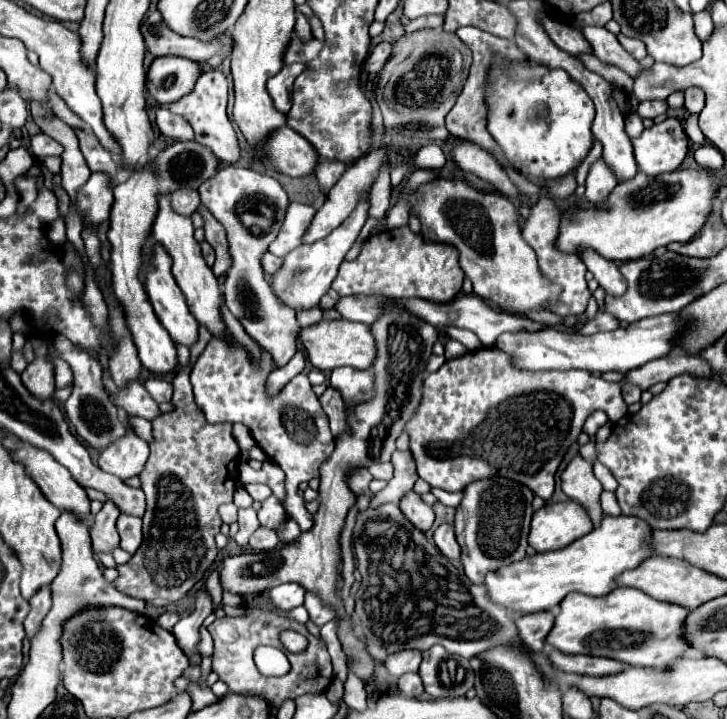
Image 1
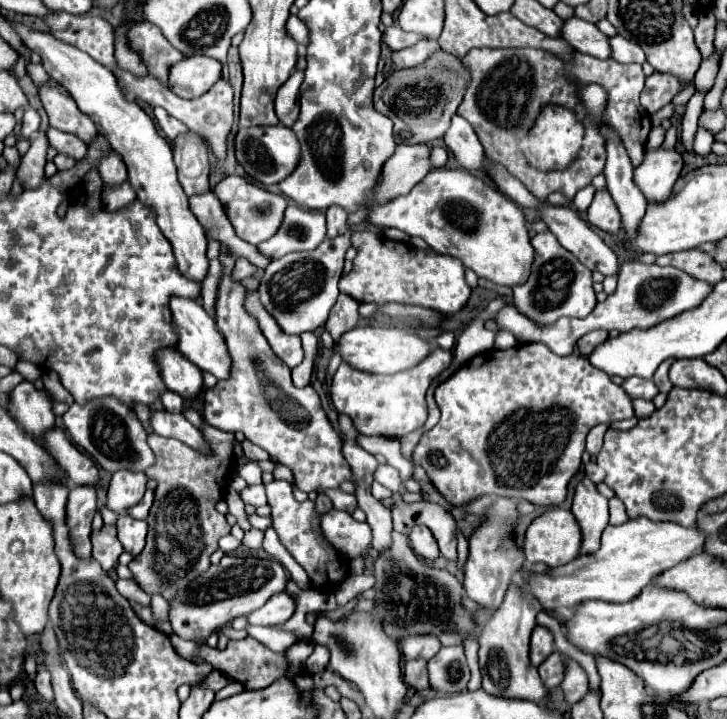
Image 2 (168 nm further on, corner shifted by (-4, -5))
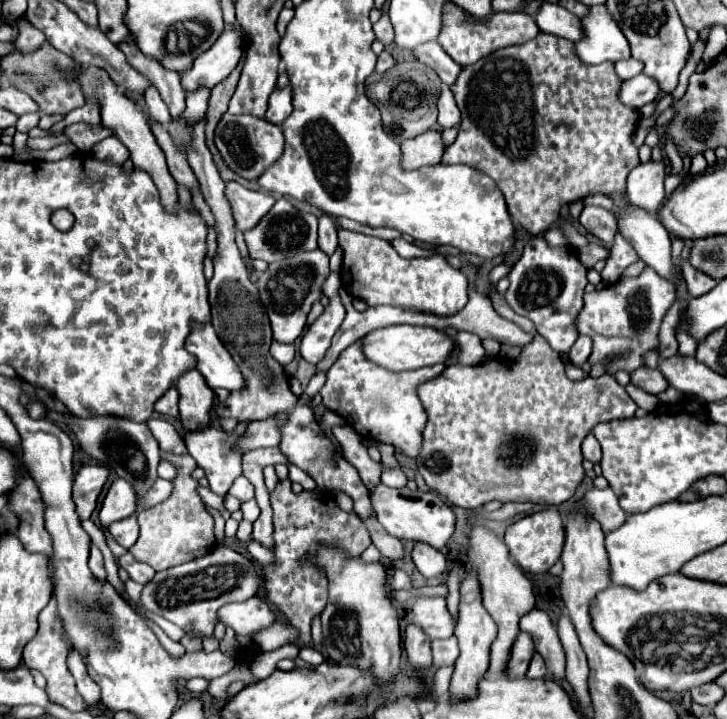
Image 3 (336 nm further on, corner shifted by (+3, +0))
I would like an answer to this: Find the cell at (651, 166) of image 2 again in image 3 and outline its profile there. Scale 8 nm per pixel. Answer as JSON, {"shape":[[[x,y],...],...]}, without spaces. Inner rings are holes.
{"shape":[[[645,162],[631,170],[627,178],[627,200],[643,208],[649,214],[655,214],[665,198],[663,190],[663,178],[665,178],[665,164],[663,162]]]}

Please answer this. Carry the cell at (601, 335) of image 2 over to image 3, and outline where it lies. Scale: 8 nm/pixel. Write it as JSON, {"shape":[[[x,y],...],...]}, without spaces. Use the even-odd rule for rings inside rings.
{"shape":[[[579,336],[579,340],[573,344],[571,352],[569,352],[569,362],[575,366],[581,366],[587,362],[589,354],[591,354],[591,338],[589,336]]]}

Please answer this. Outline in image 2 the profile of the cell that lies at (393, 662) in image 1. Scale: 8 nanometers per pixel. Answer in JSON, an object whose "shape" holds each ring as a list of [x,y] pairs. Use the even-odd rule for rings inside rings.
{"shape":[[[418,635],[418,637],[406,637],[400,643],[400,651],[402,651],[402,659],[404,663],[414,661],[414,659],[430,659],[440,651],[440,643],[436,637],[432,635]]]}

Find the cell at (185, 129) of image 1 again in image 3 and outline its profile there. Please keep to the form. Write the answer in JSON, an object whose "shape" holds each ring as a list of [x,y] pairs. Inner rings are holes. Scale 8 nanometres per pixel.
{"shape":[[[147,86],[147,92],[143,94],[143,98],[145,98],[145,104],[147,104],[149,116],[155,118],[157,122],[161,122],[163,126],[167,126],[169,120],[171,120],[171,116],[169,116],[169,110],[167,110],[165,102],[159,96],[159,92],[155,90],[155,86]]]}

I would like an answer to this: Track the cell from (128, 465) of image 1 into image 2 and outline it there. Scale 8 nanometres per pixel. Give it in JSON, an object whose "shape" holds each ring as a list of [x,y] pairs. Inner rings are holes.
{"shape":[[[116,471],[108,487],[108,507],[116,513],[132,507],[146,491],[146,475],[140,471]]]}

